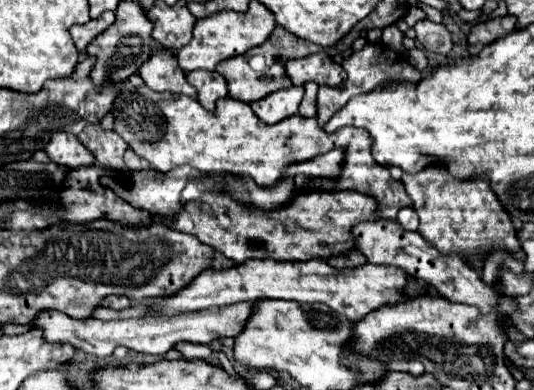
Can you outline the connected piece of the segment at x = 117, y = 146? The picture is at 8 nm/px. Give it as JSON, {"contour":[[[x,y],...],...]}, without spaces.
{"contour":[[[90,125],[84,127],[78,139],[82,145],[86,145],[86,149],[96,157],[100,165],[116,171],[126,169],[122,155],[128,149],[128,145],[116,131],[104,131],[100,125]]]}

